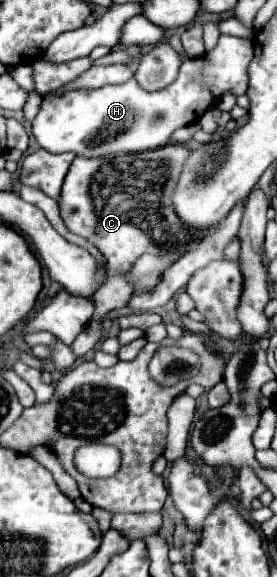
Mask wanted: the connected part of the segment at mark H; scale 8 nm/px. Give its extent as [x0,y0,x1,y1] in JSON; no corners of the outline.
[32,35,252,159]

